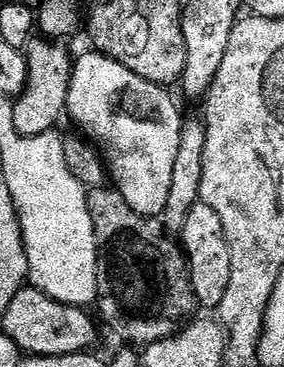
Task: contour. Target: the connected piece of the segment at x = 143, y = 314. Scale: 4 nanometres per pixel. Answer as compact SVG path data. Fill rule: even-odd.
M105 186L102 188L91 189L91 191L89 191L89 194L88 194L88 209L90 210L90 218L94 222L94 230L96 231L96 246L97 246L97 249L99 249L99 252L98 252L98 255L96 258L96 302L95 302L94 308L95 308L95 311L96 310L100 311L101 317L99 316L99 319L102 321L102 324L103 324L102 319L104 319L105 326L108 327L109 330L112 331L113 334L116 335L118 339L125 340L125 342L128 343L125 345L128 345L128 346L136 346L136 345L132 345L132 344L140 344L139 346L147 346L149 344L153 344L154 342L162 342L163 340L166 340L166 339L170 338L171 336L174 336L174 335L178 334L179 332L181 332L182 329L184 329L185 324L189 323L189 321L191 321L193 319L193 317L195 317L197 315L197 312L198 312L196 295L194 294L194 290L192 289L192 277L189 276L189 274L188 274L188 257L184 255L182 248L181 248L181 245L179 243L177 243L177 241L175 239L173 239L173 237L171 235L169 235L169 233L164 231L164 225L163 225L163 223L161 223L161 221L159 219L157 219L157 217L143 216L142 214L138 214L130 206L130 202L126 202L126 198L122 198L122 194L120 192L116 191L115 187Z

